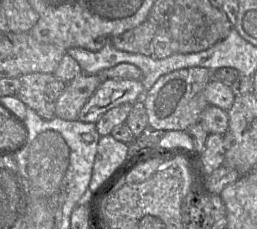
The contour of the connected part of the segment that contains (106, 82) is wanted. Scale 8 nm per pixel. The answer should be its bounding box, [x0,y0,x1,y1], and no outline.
[78,78,144,123]

